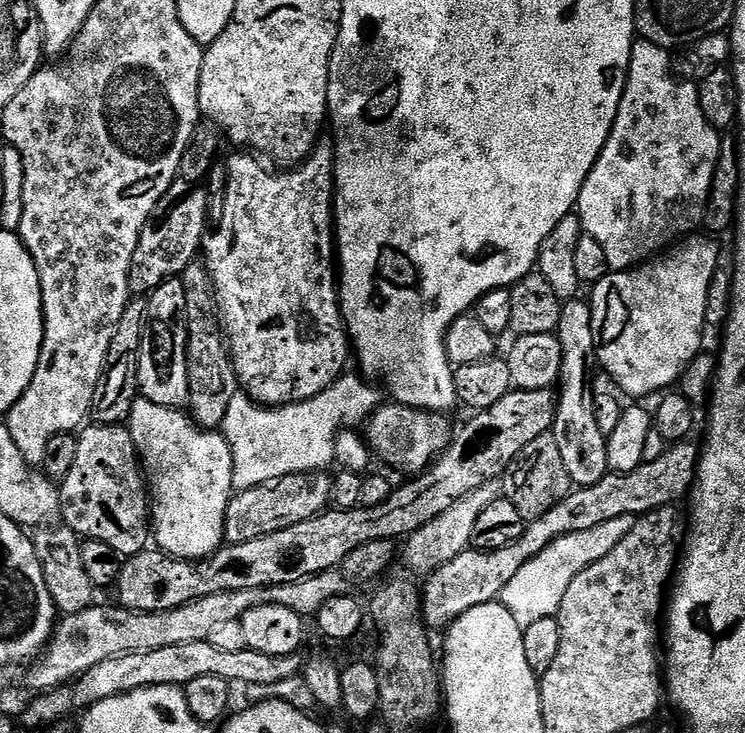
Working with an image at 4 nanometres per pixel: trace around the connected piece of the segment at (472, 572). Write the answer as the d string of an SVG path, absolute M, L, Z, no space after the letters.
M692 442L673 444L664 450L661 456L656 456L653 460L652 457L645 459L644 463L630 474L625 476L609 474L601 478L594 486L569 491L568 496L562 498L562 502L558 502L558 506L554 506L554 510L546 510L546 514L542 514L542 518L527 521L523 525L520 536L514 538L514 542L493 552L469 550L458 554L458 558L454 558L454 562L446 562L446 566L442 566L427 577L425 584L428 585L424 588L424 606L422 605L423 623L429 629L444 630L462 614L474 610L474 606L486 606L499 601L502 590L506 590L506 582L510 582L510 578L514 578L514 574L518 574L518 570L522 570L522 566L526 566L526 562L530 562L530 558L538 558L538 554L542 554L542 550L546 550L546 546L558 542L560 538L566 538L570 534L579 534L582 530L590 530L593 526L602 526L602 522L610 522L610 518L622 518L623 516L639 518L647 516L648 513L659 508L675 505L677 503L675 500L680 500L683 496L685 499L689 495L699 461L700 448L697 445L692 445Z

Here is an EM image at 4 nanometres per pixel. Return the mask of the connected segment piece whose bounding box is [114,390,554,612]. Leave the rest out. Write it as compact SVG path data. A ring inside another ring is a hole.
M510 390L502 398L498 398L498 402L494 402L494 406L490 406L490 410L482 410L481 412L469 415L468 421L460 428L460 433L453 435L448 441L448 447L436 457L431 468L423 475L409 479L404 482L401 488L396 488L392 493L387 493L384 496L384 501L381 505L373 508L361 508L359 506L350 509L348 512L335 512L333 510L325 510L319 516L310 518L306 522L298 522L294 526L290 526L286 530L278 530L278 534L266 534L266 538L254 538L254 542L242 542L241 544L228 544L221 547L219 552L206 560L201 560L195 566L189 566L187 563L165 558L159 551L145 550L139 556L134 556L123 561L122 567L119 569L116 582L114 585L114 593L120 599L119 607L126 612L165 612L166 610L174 610L178 606L186 606L192 600L198 598L206 598L214 594L222 594L223 592L237 592L238 590L258 590L259 588L277 588L278 586L286 586L293 584L299 580L305 580L311 576L320 576L324 572L332 572L339 569L343 565L344 559L351 554L352 551L358 549L360 546L370 545L372 543L389 542L388 540L400 540L413 536L418 530L422 530L422 526L426 526L426 522L434 522L434 518L438 518L438 514L443 514L444 511L450 510L450 506L454 506L454 502L458 502L458 498L466 498L466 494L470 494L474 490L478 490L482 486L499 481L503 477L504 471L510 466L510 462L514 462L514 458L518 458L518 454L522 454L522 450L526 446L530 446L530 442L534 442L534 438L542 438L549 435L552 427L552 417L554 415L554 396L551 391L537 391L526 392L519 390Z

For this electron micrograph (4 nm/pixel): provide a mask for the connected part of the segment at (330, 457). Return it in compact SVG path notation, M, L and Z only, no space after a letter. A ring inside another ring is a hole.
M347 376L335 380L314 398L282 408L257 406L243 394L233 395L222 425L222 435L232 452L233 489L253 488L278 478L315 474L327 469L327 464L334 460L333 444L338 433L359 429L359 424L361 427L381 403L371 383Z

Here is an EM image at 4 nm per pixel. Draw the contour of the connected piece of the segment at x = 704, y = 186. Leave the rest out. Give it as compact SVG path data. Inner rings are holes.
M651 42L640 43L632 49L614 126L582 186L575 207L583 235L594 238L609 269L618 272L627 272L671 249L684 238L679 236L686 235L695 226L696 219L705 215L704 202L716 176L716 159L720 156L721 133L705 118L697 85L683 84L672 77L663 47Z

